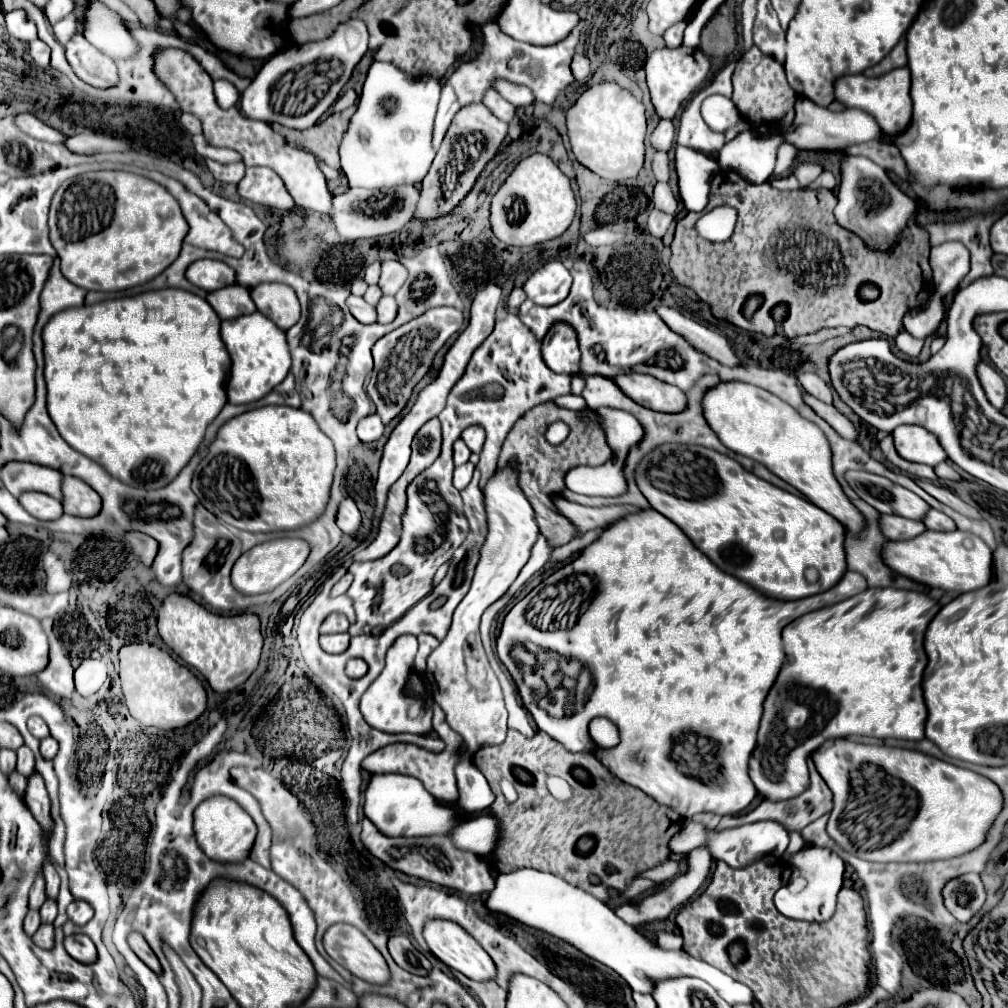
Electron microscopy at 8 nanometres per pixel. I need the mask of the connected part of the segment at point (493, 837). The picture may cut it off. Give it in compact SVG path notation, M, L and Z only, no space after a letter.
M478 814L460 824L460 834L450 834L452 842L460 850L470 850L478 856L488 856L494 852L498 834L498 822L492 814Z

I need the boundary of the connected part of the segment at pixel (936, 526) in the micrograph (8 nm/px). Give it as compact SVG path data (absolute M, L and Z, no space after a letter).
M928 510L926 516L922 518L922 524L928 528L928 530L956 530L956 524L952 518L948 518L946 514L938 512L938 510Z

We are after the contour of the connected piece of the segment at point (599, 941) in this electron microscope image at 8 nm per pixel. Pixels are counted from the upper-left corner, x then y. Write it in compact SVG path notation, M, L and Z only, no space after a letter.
M520 868L510 874L500 874L496 880L496 888L486 900L486 906L492 912L502 912L522 924L528 924L532 928L544 930L586 956L602 962L604 966L618 972L632 990L650 994L656 980L662 978L676 978L676 976L696 976L700 980L708 980L719 996L728 1004L752 1004L754 996L748 990L748 986L736 982L728 974L720 972L718 968L692 958L684 950L664 950L650 938L646 938L642 932L638 932L634 926L620 920L604 902L594 898L592 894L584 892L578 886L568 884L566 880L550 874L550 872L538 872L530 868Z

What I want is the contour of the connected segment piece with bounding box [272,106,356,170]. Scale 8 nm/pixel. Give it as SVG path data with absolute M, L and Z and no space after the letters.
M350 106L338 114L328 116L320 124L314 124L308 130L290 130L286 126L272 124L274 130L284 134L290 142L296 142L308 150L312 150L318 158L322 158L328 166L340 170L340 160L338 160L338 146L340 140L348 128L348 120L354 114L356 106Z

